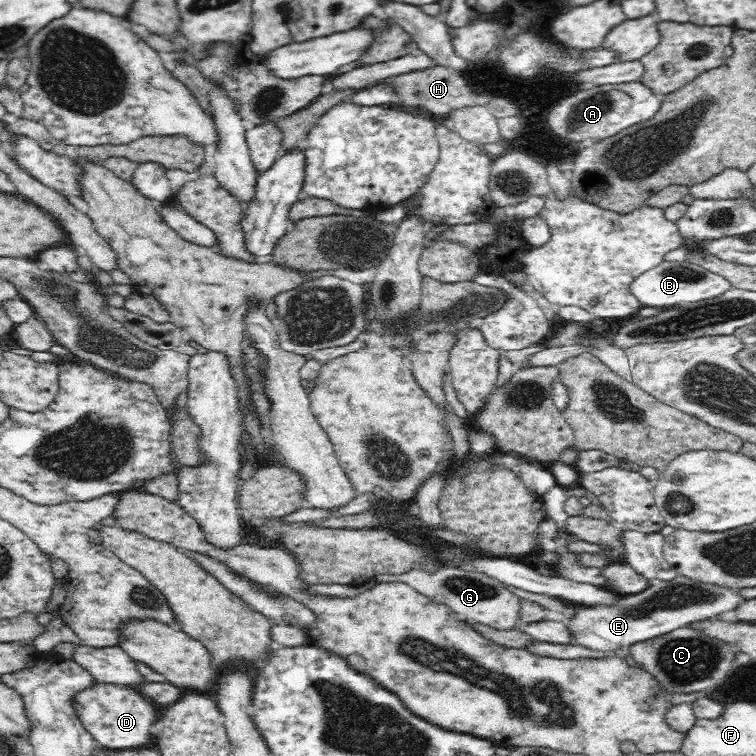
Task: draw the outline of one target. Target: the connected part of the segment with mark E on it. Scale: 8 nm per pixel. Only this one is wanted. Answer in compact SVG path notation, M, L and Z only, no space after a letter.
M678 575L678 578L660 582L658 586L649 587L640 594L620 596L610 606L578 605L576 616L568 622L568 631L572 635L572 644L614 654L620 649L626 651L633 644L686 627L690 622L713 618L727 610L734 611L744 601L738 591Z

